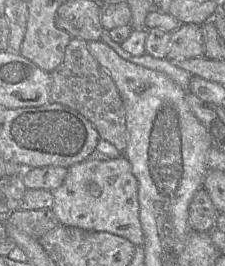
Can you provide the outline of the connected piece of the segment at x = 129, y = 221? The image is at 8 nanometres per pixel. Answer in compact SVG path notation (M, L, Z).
M124 155L111 160L86 159L70 166L63 184L52 193L54 202L51 209L60 225L109 232L129 240L135 246L143 246L138 182Z

